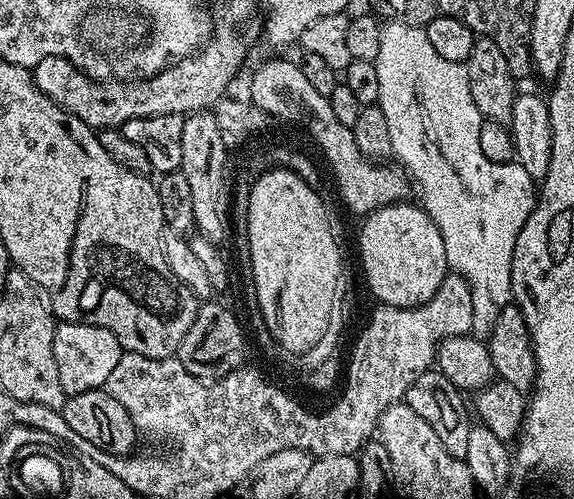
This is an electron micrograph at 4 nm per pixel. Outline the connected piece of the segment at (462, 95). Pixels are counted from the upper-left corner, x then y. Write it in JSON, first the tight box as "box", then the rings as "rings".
{"box":[378,22,538,337],"rings":[[[385,22],[380,29],[378,57],[378,106],[386,113],[386,126],[390,129],[392,155],[408,173],[415,190],[420,191],[419,202],[424,211],[438,225],[442,245],[446,245],[446,261],[455,274],[470,285],[474,297],[472,331],[486,337],[494,329],[494,321],[504,307],[512,303],[512,258],[518,233],[530,217],[538,202],[538,183],[515,161],[495,163],[482,153],[478,141],[481,118],[474,97],[470,97],[468,68],[463,63],[445,61],[430,46],[424,27],[415,23]]]}

